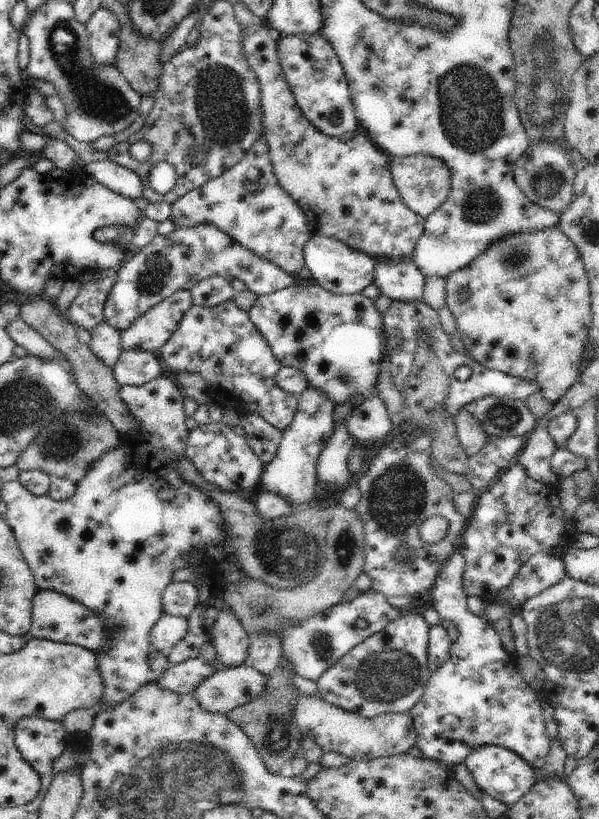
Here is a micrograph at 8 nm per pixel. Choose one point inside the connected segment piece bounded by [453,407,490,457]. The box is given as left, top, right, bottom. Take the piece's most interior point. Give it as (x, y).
(471, 435)

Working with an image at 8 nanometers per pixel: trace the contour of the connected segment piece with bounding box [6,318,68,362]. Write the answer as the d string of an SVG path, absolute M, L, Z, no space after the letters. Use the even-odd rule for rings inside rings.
M22 318L14 320L10 324L10 328L6 328L6 332L10 334L10 338L16 342L18 346L26 349L30 356L36 356L40 360L54 360L54 358L62 358L64 362L68 358L56 350L49 341L47 341L40 333L23 321Z

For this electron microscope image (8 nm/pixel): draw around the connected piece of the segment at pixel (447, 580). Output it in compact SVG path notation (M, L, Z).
M456 550L446 561L442 572L436 578L434 588L430 590L433 606L422 615L429 628L440 625L441 620L448 620L448 623L457 629L458 635L450 647L444 664L436 672L431 673L422 698L409 710L417 734L415 746L424 757L441 761L446 766L452 767L462 764L466 756L478 746L500 745L512 749L538 771L546 764L551 748L538 693L522 678L514 656L506 652L492 623L468 610L468 596L463 589L464 560L462 553Z

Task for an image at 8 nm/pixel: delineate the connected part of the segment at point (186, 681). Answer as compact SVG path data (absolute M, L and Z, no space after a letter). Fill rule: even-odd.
M200 654L166 670L156 684L164 690L175 691L176 694L193 694L200 684L204 684L204 680L208 680L212 674L218 672L219 669L213 664L214 662L205 662Z

